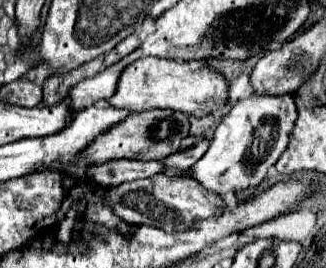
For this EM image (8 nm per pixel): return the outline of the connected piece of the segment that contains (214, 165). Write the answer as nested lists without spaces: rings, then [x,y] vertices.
[[[252,91],[246,99],[236,101],[230,113],[216,127],[206,155],[192,167],[192,177],[218,195],[256,187],[266,177],[268,167],[272,167],[286,149],[288,133],[294,127],[294,121],[296,105],[290,95],[272,97]]]

